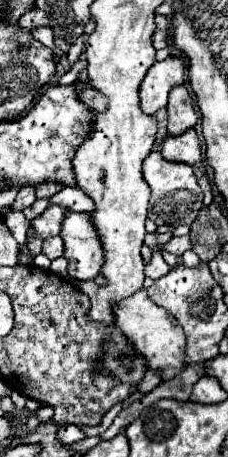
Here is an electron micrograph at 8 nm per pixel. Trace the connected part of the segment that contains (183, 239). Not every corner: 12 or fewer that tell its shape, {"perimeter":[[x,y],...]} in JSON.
{"perimeter":[[173,236],[163,252],[177,258],[191,248],[187,236]]}

